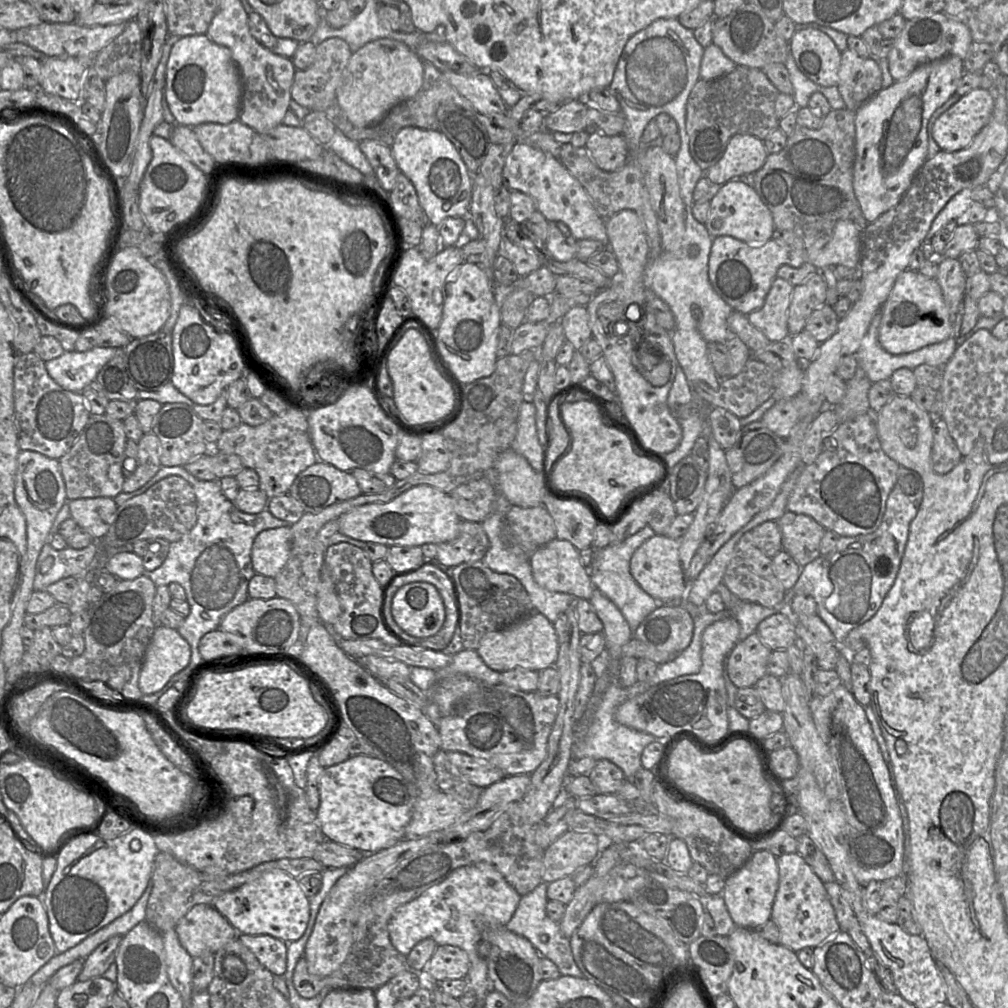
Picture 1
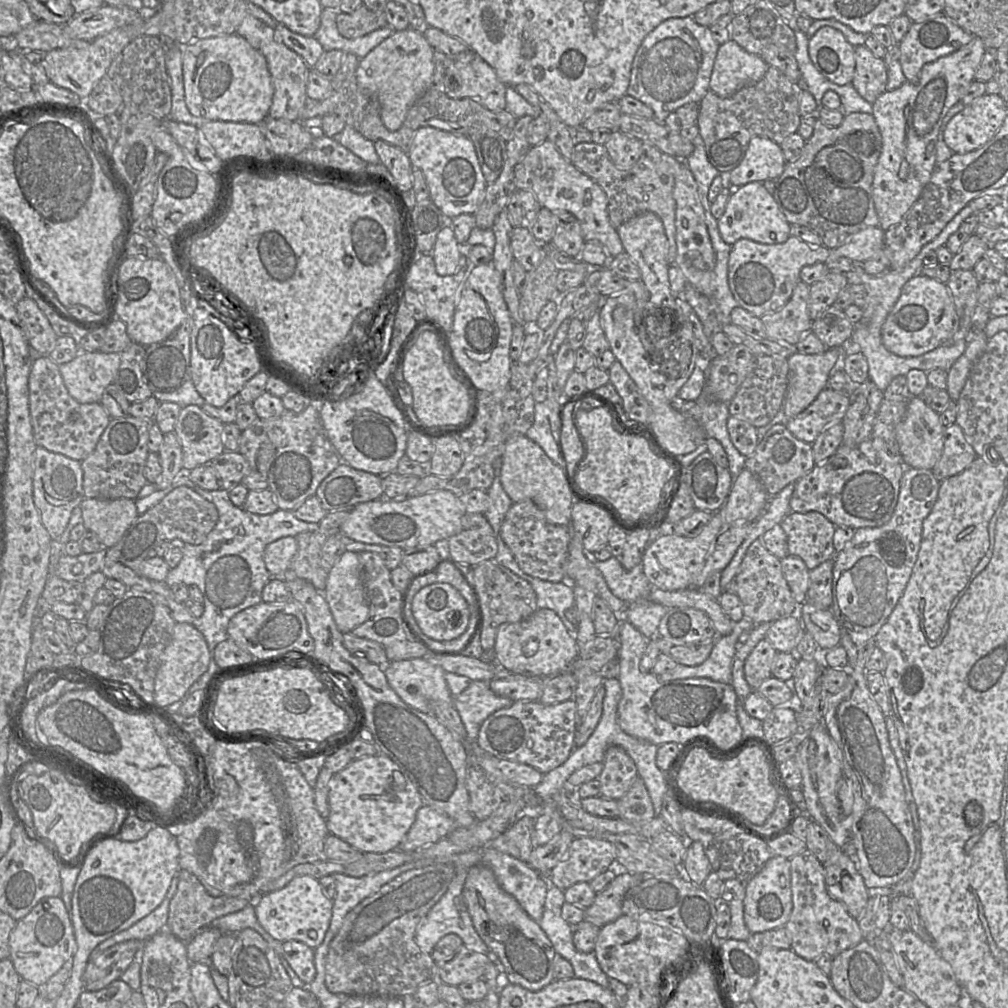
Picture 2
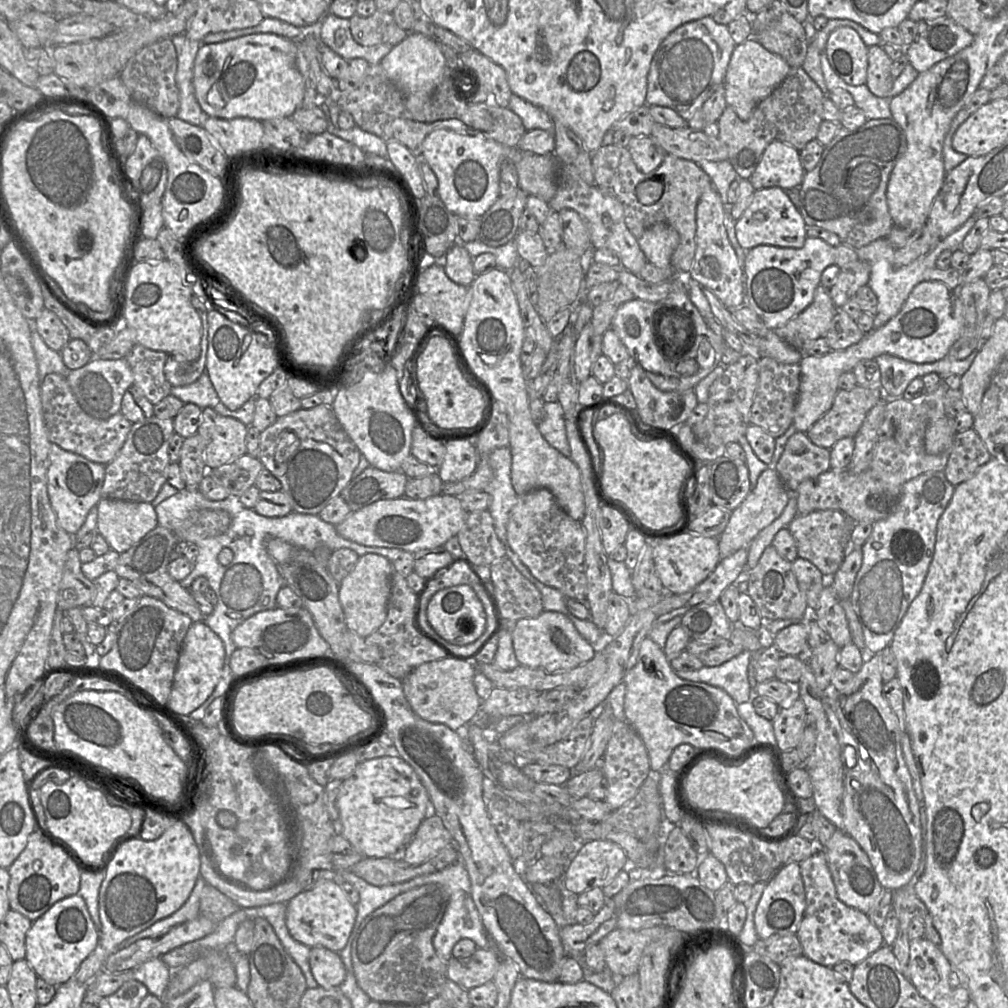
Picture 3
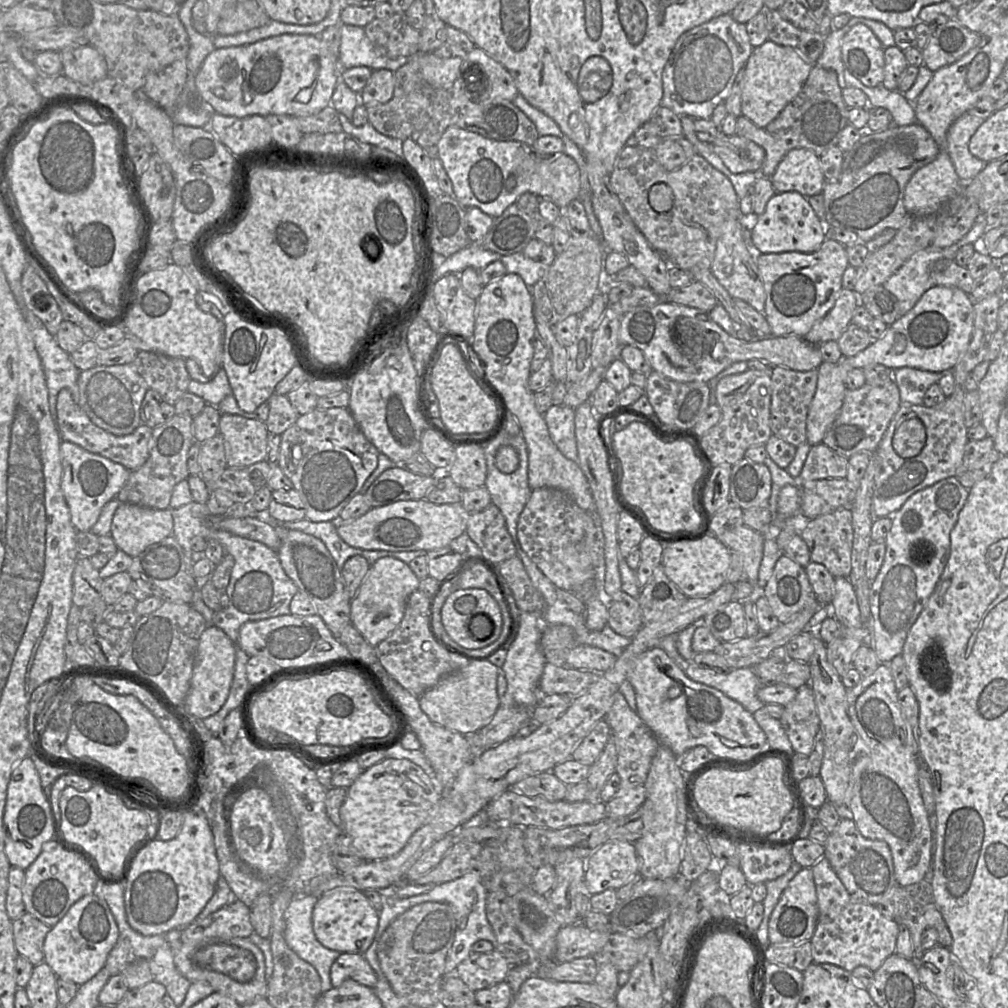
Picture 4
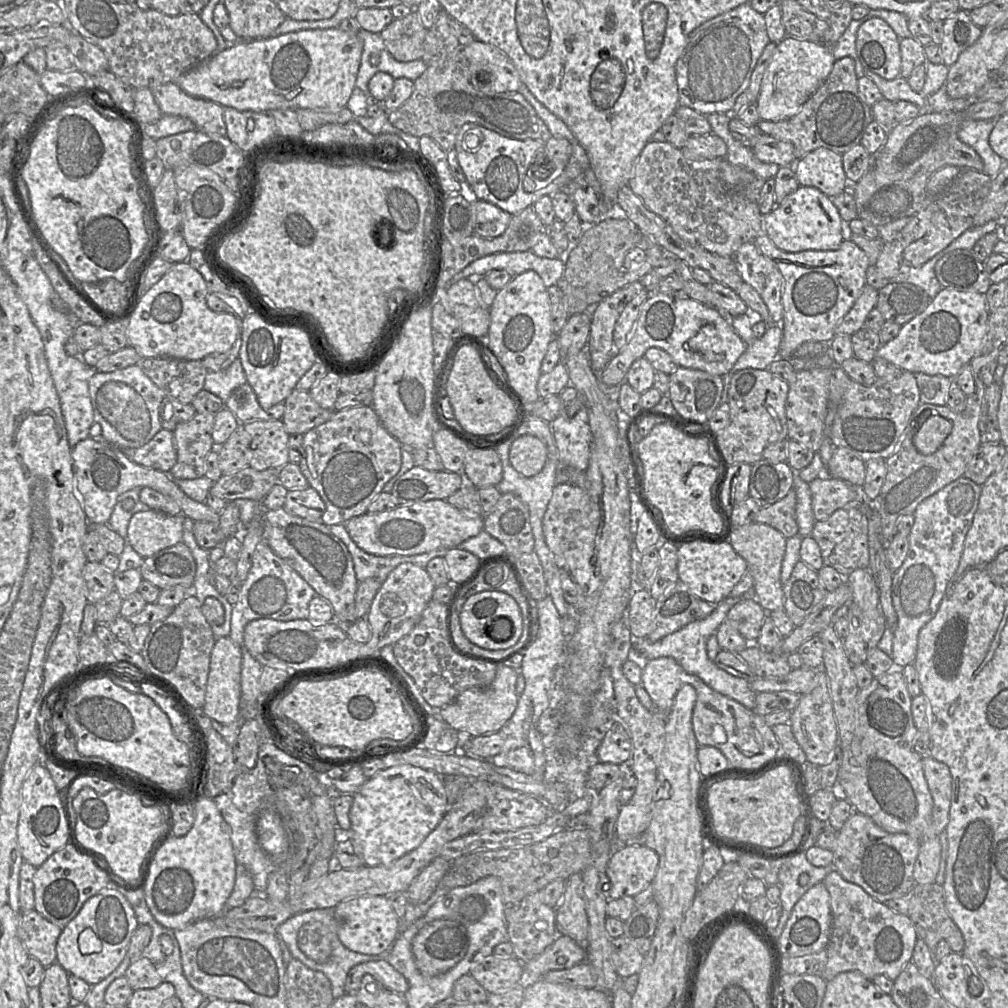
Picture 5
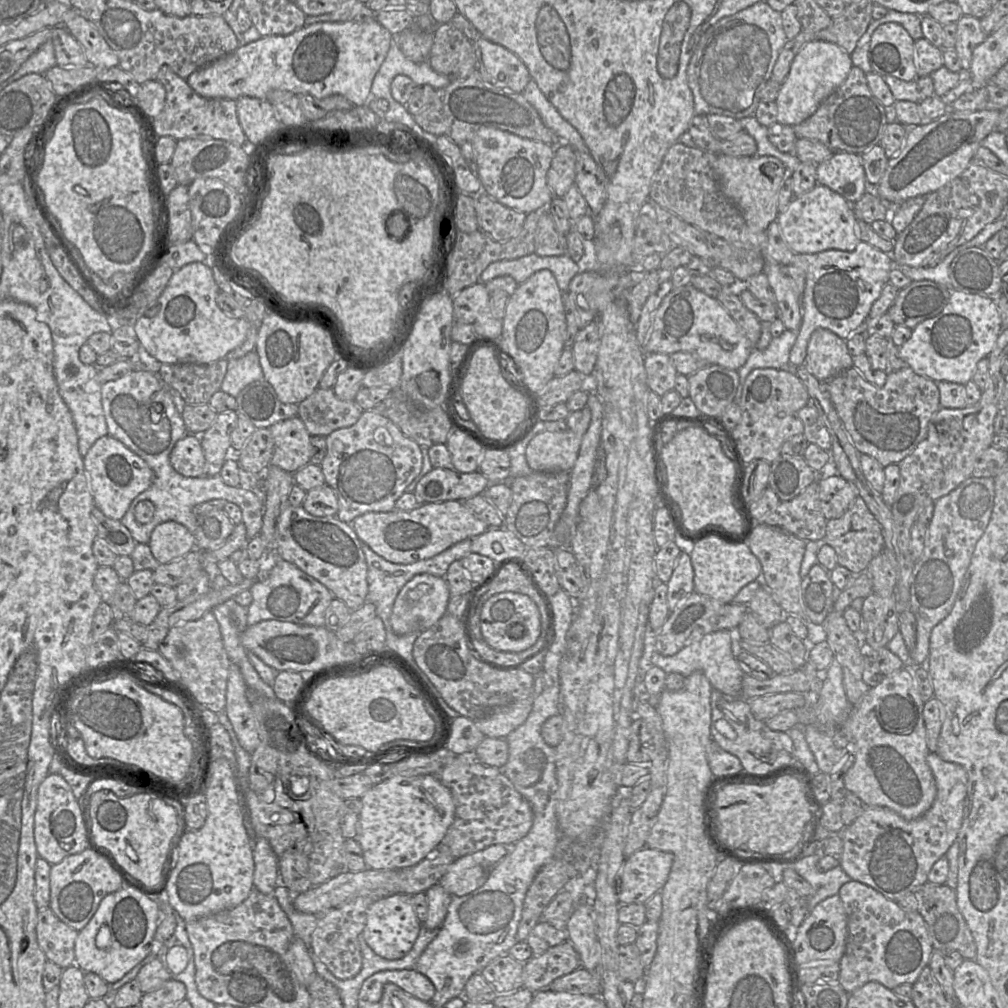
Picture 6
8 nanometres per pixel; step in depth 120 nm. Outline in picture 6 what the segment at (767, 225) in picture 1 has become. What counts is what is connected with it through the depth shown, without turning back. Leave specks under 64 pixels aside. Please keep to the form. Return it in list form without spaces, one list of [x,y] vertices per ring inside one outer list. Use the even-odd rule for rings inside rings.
[[[817,184],[809,192],[797,196],[779,213],[775,222],[779,224],[786,244],[795,253],[814,254],[826,250],[851,252],[861,242],[860,228],[852,205],[830,188]]]

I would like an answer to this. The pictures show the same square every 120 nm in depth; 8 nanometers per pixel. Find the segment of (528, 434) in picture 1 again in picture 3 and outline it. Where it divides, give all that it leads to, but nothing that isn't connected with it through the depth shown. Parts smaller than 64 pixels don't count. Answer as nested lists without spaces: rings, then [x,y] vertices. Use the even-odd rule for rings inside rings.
[[[544,402],[543,419],[538,429],[544,439],[561,454],[570,456],[564,411],[559,402]]]

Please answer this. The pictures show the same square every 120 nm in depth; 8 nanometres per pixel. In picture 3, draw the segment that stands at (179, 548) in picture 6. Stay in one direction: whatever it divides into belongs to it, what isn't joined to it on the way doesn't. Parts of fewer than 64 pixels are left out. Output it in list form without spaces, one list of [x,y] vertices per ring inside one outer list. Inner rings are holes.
[[[101,499],[96,505],[97,530],[107,541],[111,550],[119,554],[129,550],[148,532],[158,526],[155,507],[150,503]]]

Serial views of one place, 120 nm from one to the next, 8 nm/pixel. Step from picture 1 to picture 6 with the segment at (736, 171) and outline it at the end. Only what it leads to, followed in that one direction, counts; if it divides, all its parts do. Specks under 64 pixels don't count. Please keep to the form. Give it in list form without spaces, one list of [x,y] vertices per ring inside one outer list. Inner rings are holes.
[[[836,152],[830,159],[816,164],[817,184],[826,186],[843,196],[848,202],[855,203],[871,188],[865,176],[861,155]]]

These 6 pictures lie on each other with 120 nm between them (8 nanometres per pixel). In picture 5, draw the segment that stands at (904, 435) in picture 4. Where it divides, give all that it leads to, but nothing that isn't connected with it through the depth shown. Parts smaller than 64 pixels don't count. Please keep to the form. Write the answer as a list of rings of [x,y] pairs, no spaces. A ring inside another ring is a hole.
[[[930,416],[913,435],[913,444],[923,455],[935,452],[952,431],[952,422],[940,416]]]

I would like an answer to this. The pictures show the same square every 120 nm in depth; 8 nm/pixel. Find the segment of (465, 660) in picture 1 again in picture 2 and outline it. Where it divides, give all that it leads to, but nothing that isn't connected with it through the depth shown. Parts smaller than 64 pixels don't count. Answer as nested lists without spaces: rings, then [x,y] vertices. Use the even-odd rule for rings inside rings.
[[[472,680],[463,692],[454,697],[453,704],[466,728],[468,738],[475,742],[482,722],[493,712],[509,707],[512,702],[493,693],[489,682]]]

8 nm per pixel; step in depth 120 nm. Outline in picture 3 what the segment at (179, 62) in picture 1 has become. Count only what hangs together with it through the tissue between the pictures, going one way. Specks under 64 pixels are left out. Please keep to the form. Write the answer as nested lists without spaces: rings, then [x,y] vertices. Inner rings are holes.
[[[256,33],[218,42],[202,43],[194,62],[193,86],[201,109],[209,116],[221,119],[237,117],[259,121],[291,117],[303,106],[305,81],[296,67],[297,40],[274,33]]]

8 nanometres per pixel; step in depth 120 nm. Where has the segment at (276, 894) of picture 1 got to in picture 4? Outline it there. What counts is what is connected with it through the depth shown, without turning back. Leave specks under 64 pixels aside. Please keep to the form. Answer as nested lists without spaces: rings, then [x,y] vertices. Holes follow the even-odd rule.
[[[336,888],[317,898],[312,912],[312,926],[317,940],[324,947],[340,953],[364,954],[378,940],[379,910],[362,891]]]

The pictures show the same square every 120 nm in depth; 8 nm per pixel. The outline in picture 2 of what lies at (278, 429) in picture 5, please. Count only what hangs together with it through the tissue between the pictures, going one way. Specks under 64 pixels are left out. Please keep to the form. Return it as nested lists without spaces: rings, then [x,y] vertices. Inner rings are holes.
[[[182,407],[173,433],[182,448],[182,464],[186,470],[206,465],[225,450],[221,433],[224,424],[201,407]]]

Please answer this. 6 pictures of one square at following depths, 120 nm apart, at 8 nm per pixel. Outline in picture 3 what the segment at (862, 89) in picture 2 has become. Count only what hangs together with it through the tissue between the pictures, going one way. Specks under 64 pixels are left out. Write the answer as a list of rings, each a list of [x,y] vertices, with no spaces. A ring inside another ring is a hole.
[[[879,45],[868,47],[868,68],[865,85],[878,97],[891,97],[894,78],[891,75],[893,60]]]

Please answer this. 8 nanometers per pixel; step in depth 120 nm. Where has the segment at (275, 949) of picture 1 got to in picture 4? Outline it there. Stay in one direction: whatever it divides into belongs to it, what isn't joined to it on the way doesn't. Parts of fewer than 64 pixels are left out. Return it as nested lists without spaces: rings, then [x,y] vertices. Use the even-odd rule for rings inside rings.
[[[344,952],[332,964],[330,979],[333,987],[339,987],[344,981],[352,979],[373,988],[378,976],[363,954]]]

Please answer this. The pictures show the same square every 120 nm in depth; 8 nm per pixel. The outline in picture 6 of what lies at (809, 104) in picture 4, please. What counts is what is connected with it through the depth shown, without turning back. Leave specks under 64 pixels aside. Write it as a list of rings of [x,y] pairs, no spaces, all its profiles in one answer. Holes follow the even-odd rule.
[[[857,66],[851,68],[845,81],[829,95],[805,121],[792,126],[798,139],[818,141],[833,152],[862,155],[879,145],[888,123],[895,122],[892,107],[886,108],[869,89],[866,74]]]

